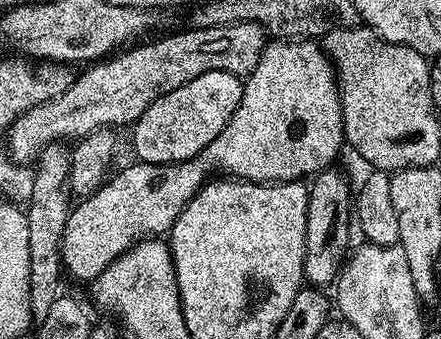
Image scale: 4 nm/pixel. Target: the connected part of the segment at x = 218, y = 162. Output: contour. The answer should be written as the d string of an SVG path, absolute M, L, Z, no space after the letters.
M273 40L259 56L259 64L243 82L243 96L239 108L227 120L223 132L186 162L151 164L133 160L130 166L118 169L89 198L80 199L70 209L67 228L63 232L61 264L66 275L77 282L93 282L119 256L123 256L137 242L154 236L168 235L179 212L187 208L201 187L214 176L228 176L242 182L296 182L306 176L330 169L338 161L345 142L341 123L341 93L337 87L337 71L329 55L317 40Z

